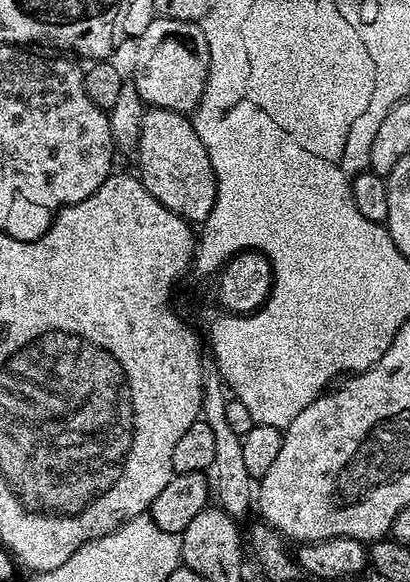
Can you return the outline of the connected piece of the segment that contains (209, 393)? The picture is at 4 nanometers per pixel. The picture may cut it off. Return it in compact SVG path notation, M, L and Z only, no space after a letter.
M217 373L207 374L202 380L201 418L212 428L212 434L216 437L216 457L212 468L212 475L216 480L216 503L224 513L230 515L231 519L242 521L242 518L252 511L252 504L256 499L256 487L244 461L242 436L232 433L232 428L228 426L228 417L224 414L227 402L228 391L222 382L222 376Z

